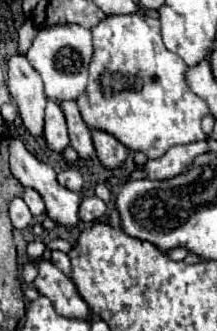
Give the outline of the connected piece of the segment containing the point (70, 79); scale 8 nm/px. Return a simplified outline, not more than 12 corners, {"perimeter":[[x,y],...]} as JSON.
{"perimeter":[[39,30],[27,60],[45,96],[75,100],[87,86],[91,30]]}

